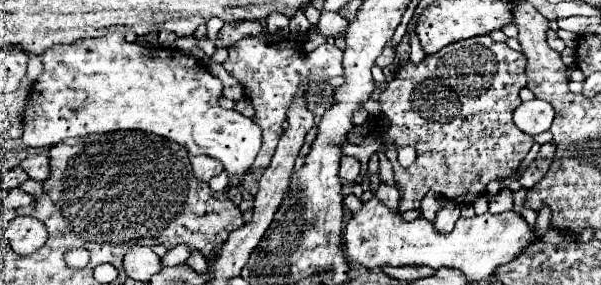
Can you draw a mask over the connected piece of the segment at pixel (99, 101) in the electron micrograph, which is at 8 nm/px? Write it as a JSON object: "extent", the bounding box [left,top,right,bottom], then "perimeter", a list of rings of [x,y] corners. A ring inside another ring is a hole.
{"extent":[23,33,261,177],"perimeter":[[[109,33],[105,37],[97,37],[97,39],[85,39],[85,41],[77,41],[77,43],[71,43],[71,45],[53,45],[49,47],[49,51],[45,51],[41,55],[41,61],[43,61],[43,73],[37,77],[33,89],[31,89],[31,95],[29,95],[29,103],[25,107],[25,113],[23,113],[23,143],[27,147],[53,147],[57,145],[59,141],[63,139],[69,139],[69,137],[83,137],[83,135],[89,135],[89,133],[109,133],[109,131],[119,131],[119,129],[139,129],[139,131],[147,131],[147,133],[155,133],[155,135],[161,135],[161,137],[167,137],[171,141],[177,141],[179,145],[187,147],[189,155],[207,155],[207,157],[213,157],[213,159],[219,159],[225,167],[225,171],[233,177],[233,175],[245,175],[249,173],[259,149],[261,149],[261,127],[257,123],[253,123],[253,119],[249,117],[243,117],[241,113],[237,111],[225,111],[221,105],[219,105],[219,95],[223,91],[223,85],[217,77],[213,77],[195,57],[191,55],[185,55],[177,49],[167,49],[167,47],[141,47],[137,43],[127,43],[123,33]]]}

